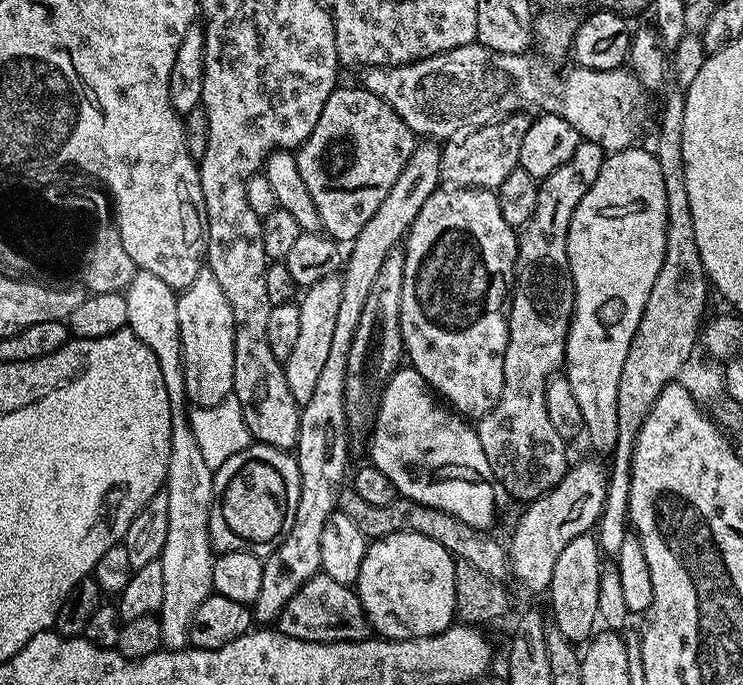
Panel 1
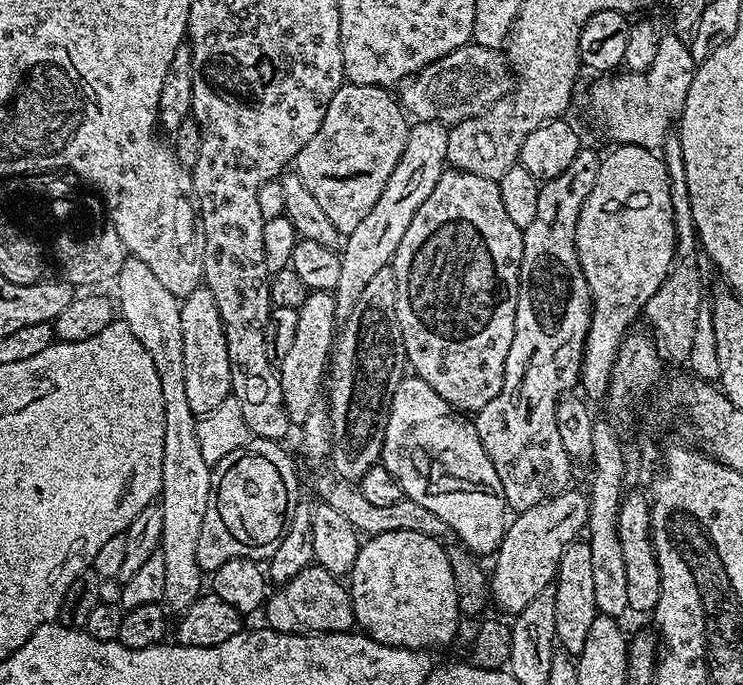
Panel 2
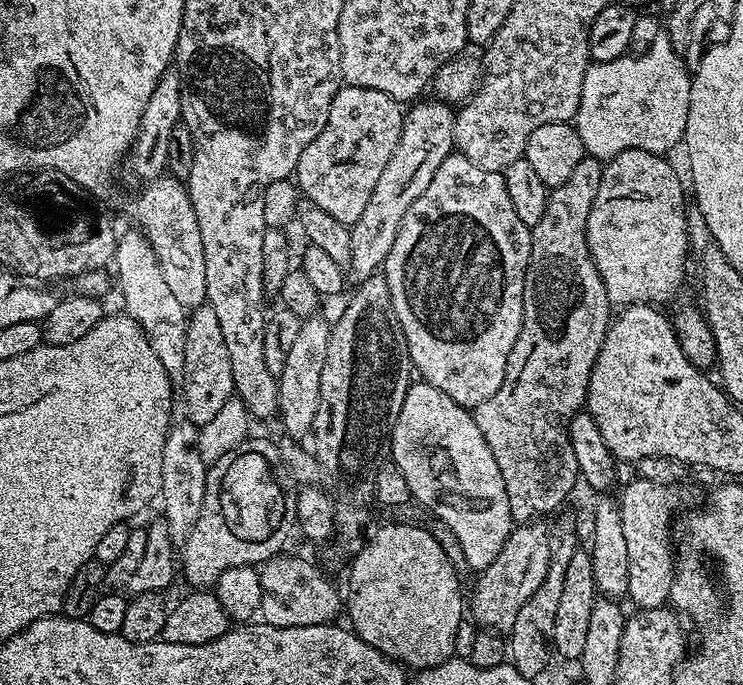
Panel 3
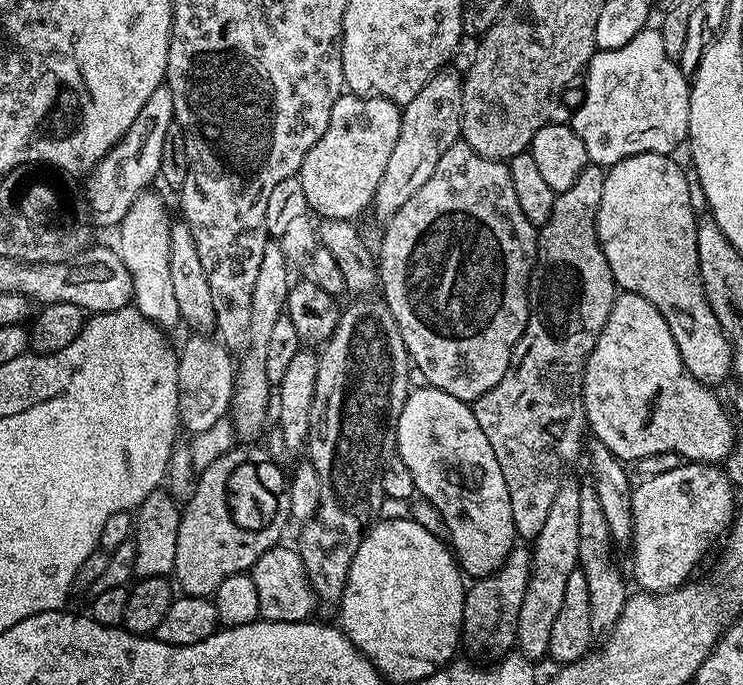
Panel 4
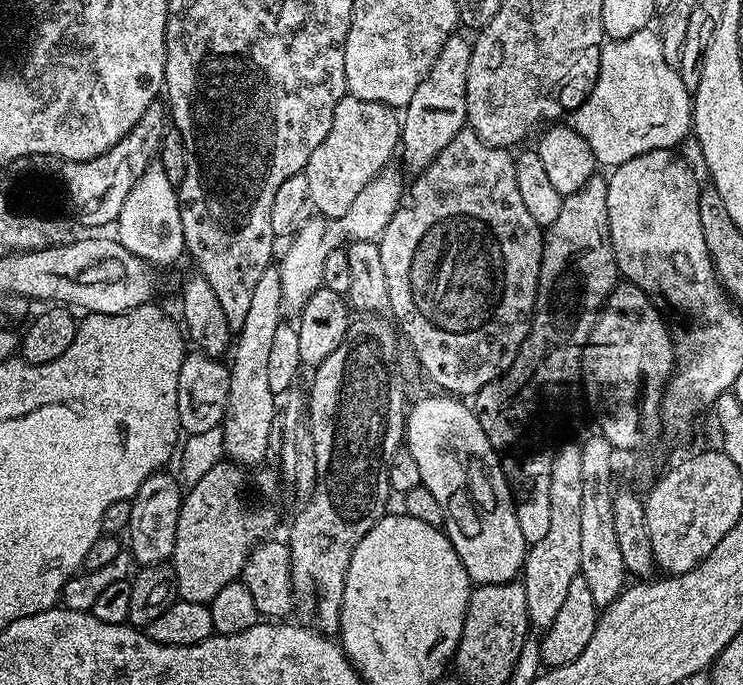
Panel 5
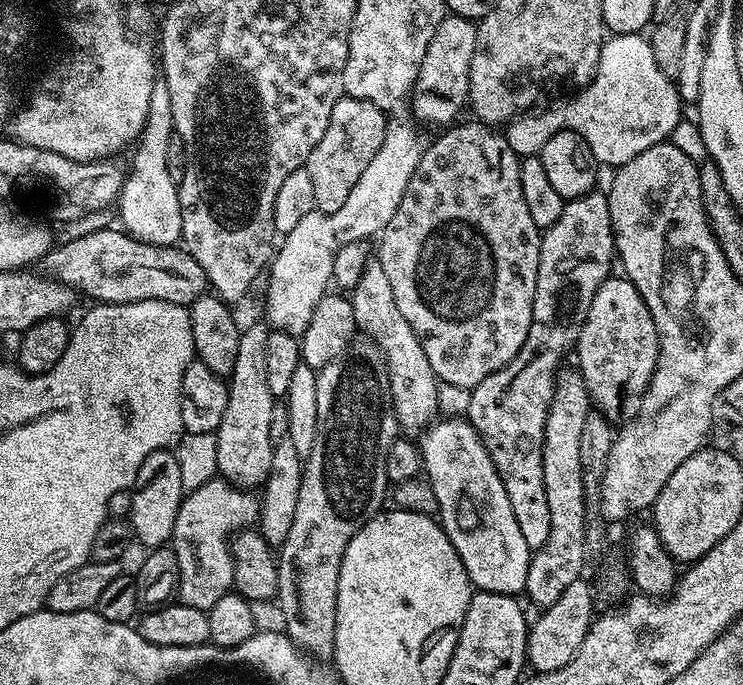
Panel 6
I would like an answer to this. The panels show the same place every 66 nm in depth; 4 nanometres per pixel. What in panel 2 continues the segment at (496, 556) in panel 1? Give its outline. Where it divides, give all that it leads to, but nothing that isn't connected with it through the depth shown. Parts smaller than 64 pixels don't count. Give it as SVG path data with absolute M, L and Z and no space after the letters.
M328 466L316 480L316 488L323 503L331 509L341 511L356 530L366 536L377 536L380 533L392 533L394 530L410 530L411 533L426 534L427 537L443 539L449 531L442 518L438 514L431 513L426 506L421 506L408 497L401 497L401 500L389 506L373 505L363 497L359 487L344 475L338 474L335 468Z

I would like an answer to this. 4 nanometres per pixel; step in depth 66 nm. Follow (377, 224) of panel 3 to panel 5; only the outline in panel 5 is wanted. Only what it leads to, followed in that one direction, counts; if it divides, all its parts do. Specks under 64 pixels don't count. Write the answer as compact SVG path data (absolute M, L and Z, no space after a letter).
M453 34L446 38L442 50L438 50L438 58L434 58L434 66L430 66L430 74L422 78L418 90L414 90L414 98L402 109L402 127L398 145L399 159L404 159L406 167L412 174L419 174L430 166L430 162L458 133L465 131L468 115L466 114L466 70L470 66L472 45L469 37Z

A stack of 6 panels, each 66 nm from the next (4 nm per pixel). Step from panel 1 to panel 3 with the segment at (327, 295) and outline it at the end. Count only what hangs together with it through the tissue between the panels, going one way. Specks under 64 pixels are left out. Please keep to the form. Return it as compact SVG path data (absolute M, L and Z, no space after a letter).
M315 314L301 321L282 374L277 377L277 415L282 418L283 433L298 441L303 441L311 433L314 418L317 416L318 398L321 397L323 363L326 362L331 323L320 317L321 315Z

